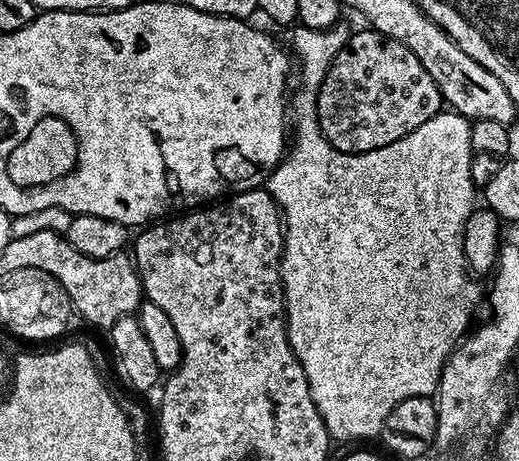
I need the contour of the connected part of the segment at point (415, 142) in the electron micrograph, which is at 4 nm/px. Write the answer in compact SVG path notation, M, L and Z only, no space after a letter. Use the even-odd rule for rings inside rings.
M338 24L338 25L336 25L336 26L332 26L332 27L331 27L331 28L327 28L327 29L326 29L326 30L319 30L319 29L317 29L317 28L307 28L307 27L306 27L306 26L302 26L302 25L298 25L298 26L297 26L297 27L296 27L296 30L297 30L297 43L295 43L295 44L294 44L294 46L293 46L293 50L294 50L294 51L293 51L293 50L292 50L292 53L293 53L293 54L294 54L294 55L295 55L295 58L296 58L296 54L295 54L295 53L297 53L297 58L298 58L298 60L299 60L299 61L301 61L301 75L299 75L299 76L298 76L298 78L297 78L297 75L296 75L296 78L295 78L295 90L296 90L296 86L297 86L297 95L295 95L295 96L294 96L294 98L293 98L293 95L292 95L292 98L291 98L291 145L290 145L290 146L289 146L289 147L288 147L288 150L287 150L287 153L286 153L286 155L285 155L285 157L284 157L284 158L282 158L282 159L281 159L281 163L279 163L279 164L278 164L278 166L277 166L277 167L275 167L275 169L273 169L273 172L272 172L272 174L270 174L270 175L269 175L269 177L268 177L268 179L267 179L267 189L268 189L268 191L269 191L269 195L270 195L270 196L271 196L271 197L272 197L272 198L274 198L274 200L275 200L275 201L277 201L277 205L278 205L278 206L280 206L280 208L281 208L281 217L282 217L282 219L283 219L283 233L284 233L284 236L285 236L285 244L284 244L284 246L282 246L282 247L281 247L281 286L282 286L282 288L283 288L283 289L285 289L285 328L286 328L286 330L288 330L288 332L289 332L289 343L290 343L290 344L291 344L291 348L292 348L292 349L293 349L293 351L294 351L294 352L295 352L295 356L296 356L296 357L297 357L297 359L298 359L298 360L299 360L299 364L300 364L300 365L301 365L301 367L302 367L302 368L303 368L303 372L304 372L304 373L305 373L305 375L306 375L306 376L307 376L307 384L308 384L308 385L309 385L309 387L310 387L310 388L311 388L311 400L315 400L315 408L319 408L319 416L323 416L323 424L324 424L324 425L325 425L325 426L326 426L326 427L327 427L327 429L329 429L329 436L330 436L330 439L333 439L333 440L337 440L337 438L342 438L342 440L343 440L343 441L345 441L345 442L353 442L353 441L355 441L355 440L356 440L356 438L373 438L373 439L376 439L376 438L377 438L377 437L378 437L378 435L380 435L380 432L381 432L381 426L382 426L382 424L383 424L383 423L385 423L385 421L386 421L386 420L387 420L387 416L388 416L388 415L389 415L389 413L391 413L391 411L393 411L393 409L394 409L394 408L396 408L396 407L397 407L397 405L398 405L398 404L399 404L399 403L401 403L401 402L402 402L402 401L403 401L403 400L407 400L407 399L408 399L408 398L428 398L428 397L430 397L430 396L433 396L433 395L436 395L436 392L437 392L437 385L438 385L438 384L439 384L439 376L440 376L440 375L441 375L441 370L442 370L442 369L443 369L443 368L444 368L444 366L445 366L445 360L446 360L446 358L448 358L448 356L449 356L449 354L450 354L450 353L451 353L451 351L452 351L452 350L453 350L453 347L454 347L454 346L456 346L456 345L457 345L457 343L458 343L458 342L460 342L460 341L461 341L461 339L462 339L462 338L464 338L464 337L465 337L465 335L466 335L466 333L467 333L467 331L468 331L468 330L469 330L469 329L470 329L470 326L471 326L471 323L469 323L469 321L471 321L471 320L472 320L472 318L473 318L473 305L475 305L475 304L476 304L476 302L477 302L477 298L476 298L476 294L477 294L477 286L476 286L476 284L475 284L475 283L473 283L473 282L472 282L472 280L473 280L473 281L474 281L474 279L473 279L473 278L472 278L472 277L470 277L470 275L469 275L469 274L468 274L468 273L465 273L465 274L466 274L466 275L465 275L465 274L457 274L457 273L459 273L459 272L460 272L460 270L463 270L463 258L462 258L462 253L461 253L461 236L462 236L462 234L464 234L464 232L465 232L465 221L466 221L466 220L467 220L467 216L468 216L468 215L469 215L469 214L470 214L470 213L471 213L471 212L472 212L472 211L473 211L473 210L474 210L474 209L475 209L475 202L473 202L473 193L475 193L475 187L474 187L474 184L473 184L473 181L472 181L472 180L471 180L471 160L472 160L472 159L473 159L473 155L474 155L474 152L473 152L473 149L472 149L472 148L471 148L471 140L470 140L470 139L469 139L469 128L470 128L470 125L471 125L471 122L470 122L470 119L468 119L468 118L464 118L464 117L463 117L463 115L462 115L462 114L459 114L459 113L456 113L456 112L442 112L442 113L440 113L440 114L436 114L436 115L435 115L435 116L434 116L434 118L432 118L432 119L431 119L431 120L427 120L427 124L419 124L419 128L415 128L415 132L411 132L411 133L410 133L410 134L408 134L408 135L407 135L407 136L403 136L403 137L402 137L402 138L400 138L400 139L399 139L399 140L395 140L395 141L394 141L394 142L392 142L392 143L391 143L391 144L387 144L387 145L386 145L386 146L384 146L384 147L383 147L383 148L375 148L375 149L374 149L374 150L368 150L368 151L367 151L367 152L363 152L363 153L362 153L362 154L348 154L348 153L347 153L347 152L343 152L343 151L342 151L342 150L336 150L336 148L335 148L335 147L333 147L333 145L331 145L331 144L330 144L330 142L328 142L328 141L327 141L327 139L326 139L326 138L325 138L325 134L324 134L324 133L323 133L323 132L322 132L322 131L321 131L321 125L320 125L320 124L319 124L319 120L318 120L318 119L317 119L317 93L318 93L318 92L319 92L319 88L320 88L320 87L321 87L321 80L322 80L322 77L323 77L323 76L324 76L324 75L325 75L325 74L326 74L326 72L327 72L327 71L328 71L328 70L329 70L329 69L330 69L330 68L331 68L331 64L332 64L332 63L333 63L333 61L334 61L334 60L335 60L335 56L336 56L336 55L337 55L337 53L339 53L339 51L340 51L340 50L342 50L342 49L343 49L343 47L344 47L344 46L345 46L345 43L346 43L346 41L347 41L347 30L344 30L344 28L343 28L343 26L344 26L344 25L341 25L341 24ZM424 190L426 190L426 192L427 192L427 193L429 193L429 194L441 194L441 198L442 198L442 200L443 200L443 201L445 201L445 206L437 206L437 207L435 207L435 208L434 208L434 210L433 210L433 215L431 215L431 216L430 216L430 218L429 218L429 222L425 222L425 218L424 218L424 216L423 216L423 215L421 215L421 214L417 214L417 215L415 215L415 216L414 216L414 218L413 218L413 222L414 222L414 226L413 226L413 230L414 230L414 232L415 232L415 233L417 233L417 234L421 234L421 238L422 238L422 240L423 240L423 241L425 241L425 246L426 246L426 248L427 248L427 249L429 249L429 250L409 250L409 205L411 205L411 204L412 204L412 202L413 202L413 201L415 201L415 200L416 200L416 198L417 198L417 194L421 194L421 193L423 193L423 192L424 192ZM441 266L442 266L442 268L443 268L443 269L445 269L445 270L450 270L450 272L451 272L451 273L453 273L453 274L441 274Z

